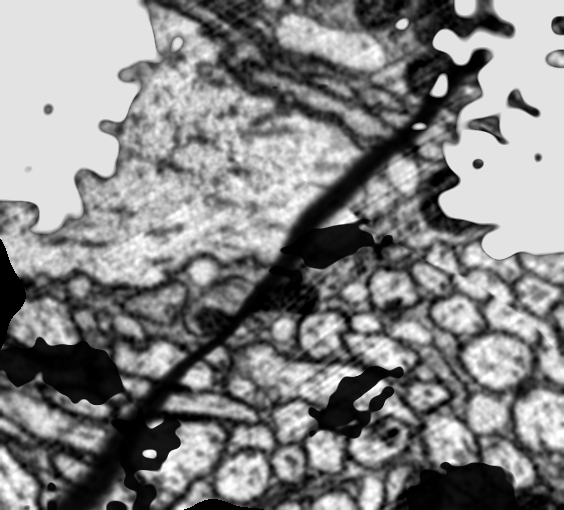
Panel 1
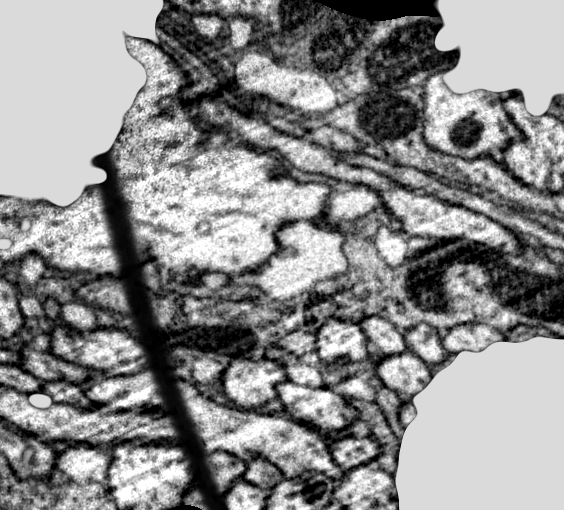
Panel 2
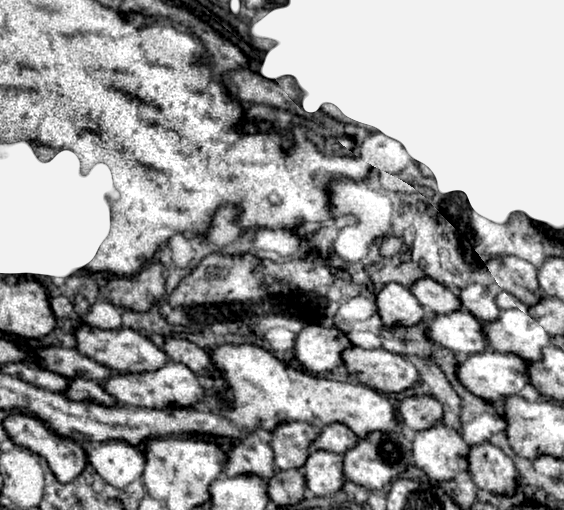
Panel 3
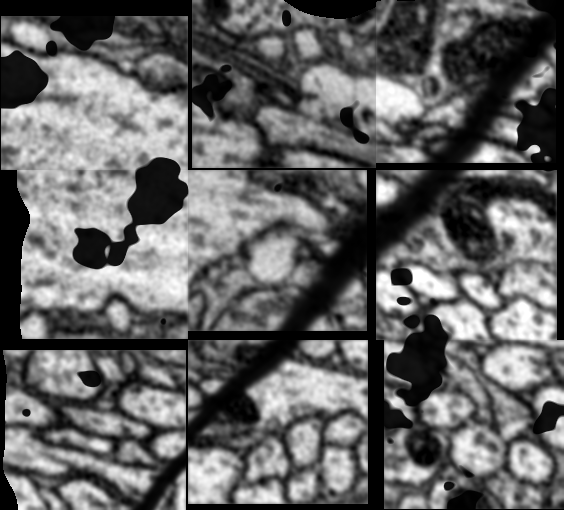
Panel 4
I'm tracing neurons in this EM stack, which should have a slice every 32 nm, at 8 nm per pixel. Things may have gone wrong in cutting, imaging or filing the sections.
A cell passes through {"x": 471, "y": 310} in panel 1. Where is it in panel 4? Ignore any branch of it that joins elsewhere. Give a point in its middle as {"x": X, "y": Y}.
{"x": 467, "y": 324}

